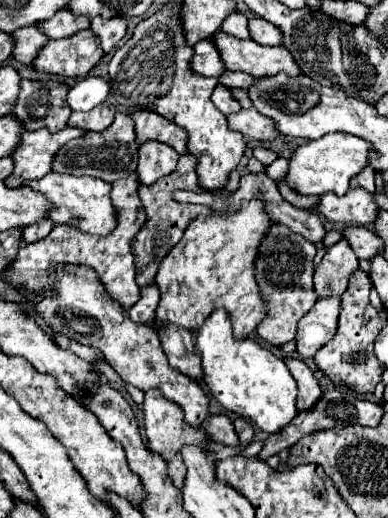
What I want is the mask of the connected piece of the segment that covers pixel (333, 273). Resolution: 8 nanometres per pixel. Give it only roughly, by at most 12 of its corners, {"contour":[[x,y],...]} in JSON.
{"contour":[[342,239],[314,273],[318,299],[342,295],[358,257]]}

